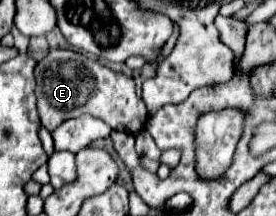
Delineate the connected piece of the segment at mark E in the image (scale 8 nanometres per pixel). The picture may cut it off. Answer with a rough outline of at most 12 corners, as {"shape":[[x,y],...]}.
{"shape":[[75,51],[35,67],[41,123],[93,115],[137,135],[147,109],[129,75]]}

